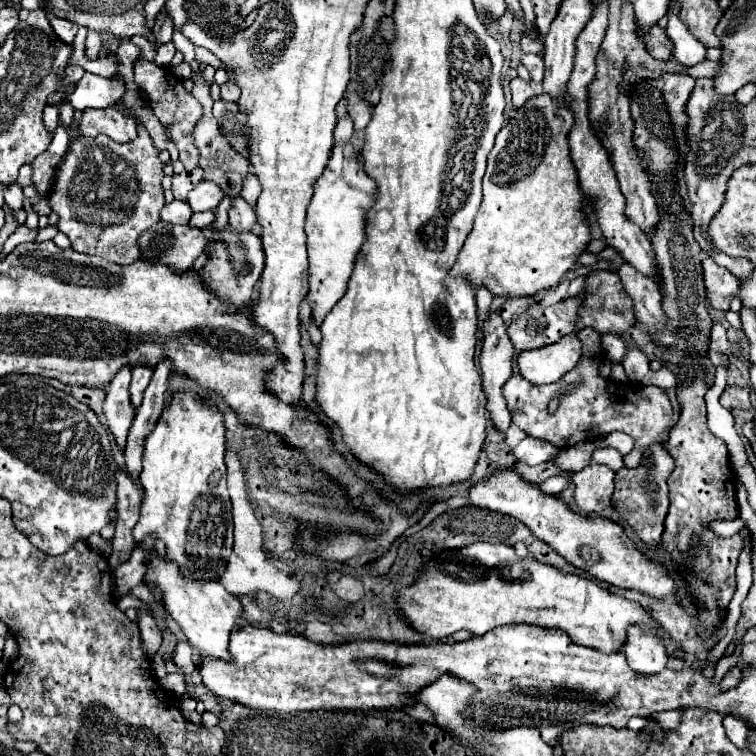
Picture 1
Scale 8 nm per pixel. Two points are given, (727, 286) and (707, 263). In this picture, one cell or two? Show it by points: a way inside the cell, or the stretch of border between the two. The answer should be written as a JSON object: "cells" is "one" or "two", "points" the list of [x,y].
{"cells":"one","points":[[721,288]]}

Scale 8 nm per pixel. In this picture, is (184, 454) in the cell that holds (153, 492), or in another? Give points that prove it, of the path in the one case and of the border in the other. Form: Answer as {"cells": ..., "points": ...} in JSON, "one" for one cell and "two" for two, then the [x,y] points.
{"cells":"one","points":[[151,489],[167,468]]}

